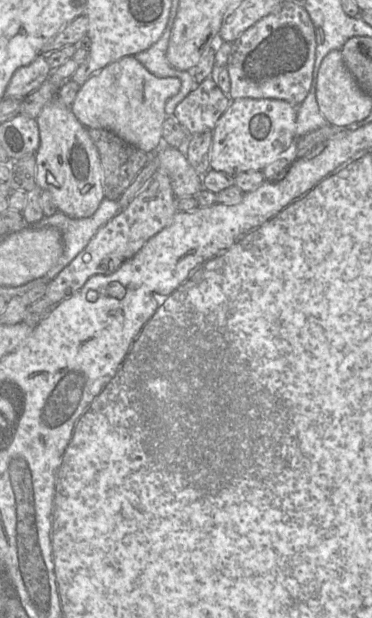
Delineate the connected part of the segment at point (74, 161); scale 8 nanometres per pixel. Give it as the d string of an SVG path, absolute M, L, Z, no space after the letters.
M56 98L48 102L36 118L40 144L35 153L36 185L51 193L58 211L71 218L90 217L105 198L99 152L70 107Z

